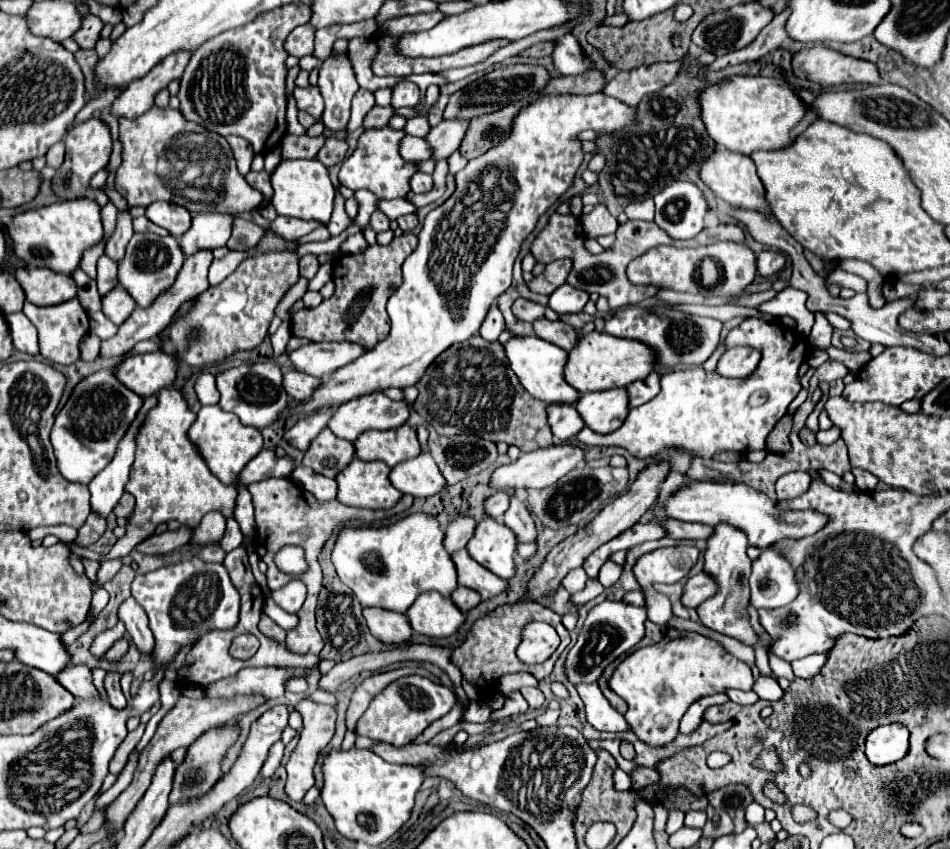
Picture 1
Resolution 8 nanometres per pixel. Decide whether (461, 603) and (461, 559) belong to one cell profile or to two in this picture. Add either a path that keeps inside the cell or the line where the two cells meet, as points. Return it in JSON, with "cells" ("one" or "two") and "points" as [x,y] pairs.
{"cells":"two","points":[[458,585],[466,586],[467,588],[476,590],[481,595],[482,600]]}

